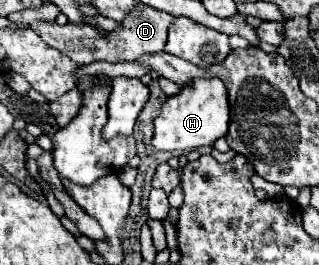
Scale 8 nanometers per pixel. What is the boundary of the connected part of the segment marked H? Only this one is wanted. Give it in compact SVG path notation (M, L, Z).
M194 79L192 85L182 87L178 95L168 97L160 115L154 119L152 147L158 151L192 151L202 145L214 145L216 139L228 133L230 107L228 93L220 79Z

